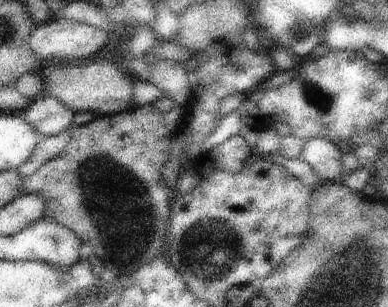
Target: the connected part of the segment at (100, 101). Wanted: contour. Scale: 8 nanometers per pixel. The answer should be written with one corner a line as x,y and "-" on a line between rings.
90,60
83,63
71,62
70,65
62,65
62,67
46,61
40,69
44,75
45,93
60,99
74,113
92,111
96,116
118,115
121,111
128,111
137,106
133,101
135,76
121,67
116,67
110,61
108,63
94,63

